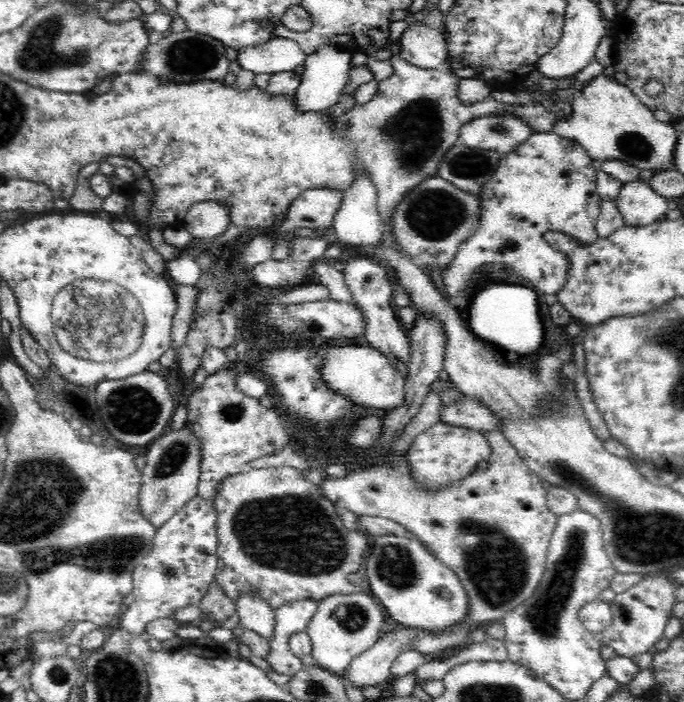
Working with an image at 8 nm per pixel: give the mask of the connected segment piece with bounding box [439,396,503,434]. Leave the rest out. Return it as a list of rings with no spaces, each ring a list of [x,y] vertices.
[[[466,397],[460,403],[446,405],[440,410],[440,422],[461,426],[484,434],[492,429],[501,430],[501,418],[478,400]]]

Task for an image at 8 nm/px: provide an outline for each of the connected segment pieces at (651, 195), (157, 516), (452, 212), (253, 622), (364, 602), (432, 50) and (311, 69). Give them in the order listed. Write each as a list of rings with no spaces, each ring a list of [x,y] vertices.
[[[642,180],[626,183],[615,201],[628,226],[648,226],[668,212],[668,199]]]
[[[185,426],[156,438],[142,450],[146,465],[142,473],[139,509],[144,518],[160,528],[166,524],[194,495],[198,495],[201,476],[201,442]]]
[[[438,175],[422,180],[402,197],[391,216],[391,231],[398,249],[404,251],[414,265],[427,268],[450,265],[457,256],[460,244],[466,242],[466,238],[472,238],[478,230],[482,212],[480,197],[457,188]]]
[[[242,594],[236,602],[239,625],[270,641],[275,636],[275,611],[258,595]]]
[[[366,592],[334,594],[324,598],[319,602],[317,614],[314,614],[306,630],[311,639],[311,656],[315,665],[344,679],[352,660],[379,641],[384,620],[383,607],[375,596]]]
[[[425,8],[414,16],[408,15],[409,24],[403,32],[398,56],[420,68],[446,67],[446,39],[440,30],[443,15],[440,9]]]
[[[322,44],[316,52],[305,58],[301,81],[294,94],[296,111],[298,113],[314,113],[334,106],[342,96],[342,91],[348,82],[348,72],[351,69],[351,53],[338,50],[336,46]]]

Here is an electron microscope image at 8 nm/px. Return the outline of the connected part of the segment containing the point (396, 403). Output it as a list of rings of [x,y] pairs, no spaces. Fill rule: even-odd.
[[[359,342],[345,346],[325,346],[322,362],[322,379],[330,389],[342,394],[355,404],[366,408],[392,410],[407,402],[405,398],[405,378],[379,350],[369,344]]]

